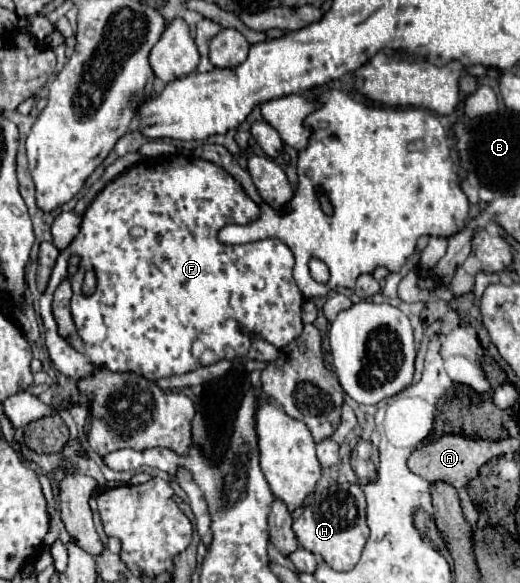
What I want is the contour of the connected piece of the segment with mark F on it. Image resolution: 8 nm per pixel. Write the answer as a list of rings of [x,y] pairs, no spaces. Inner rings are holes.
[[[172,154],[162,158],[144,158],[122,172],[92,200],[84,212],[78,236],[60,252],[48,288],[40,298],[40,316],[46,326],[46,348],[56,370],[78,380],[90,374],[94,366],[106,364],[116,372],[132,370],[142,376],[150,376],[152,380],[160,380],[192,372],[222,358],[244,358],[250,350],[250,338],[246,332],[254,332],[278,350],[296,340],[304,326],[304,296],[298,292],[292,278],[294,254],[290,248],[274,238],[244,246],[230,246],[218,240],[218,232],[226,224],[250,224],[258,220],[258,216],[258,204],[242,190],[240,182],[234,180],[230,172],[196,156]],[[72,256],[78,256],[80,264],[76,274],[72,274],[74,296],[70,312],[76,332],[84,342],[84,354],[76,352],[72,344],[58,334],[58,324],[52,314],[52,294],[66,278]],[[88,268],[94,268],[98,288],[94,294],[84,296],[82,282]]]

